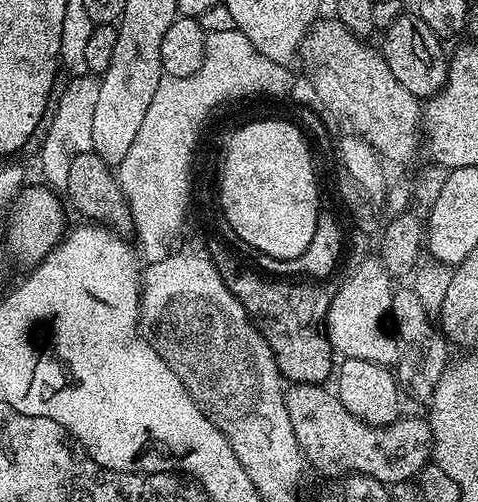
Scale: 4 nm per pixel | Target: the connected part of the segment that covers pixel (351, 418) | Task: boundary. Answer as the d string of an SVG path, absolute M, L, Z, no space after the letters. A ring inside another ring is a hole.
M296 384L286 389L287 409L293 422L295 437L299 448L303 451L306 463L311 464L323 476L339 476L346 478L352 474L365 474L369 478L377 478L377 482L388 486L403 484L406 480L414 481L421 469L429 463L433 456L431 442L431 425L426 419L418 420L415 416L404 415L392 424L376 426L361 422L340 402L334 391L322 384Z

